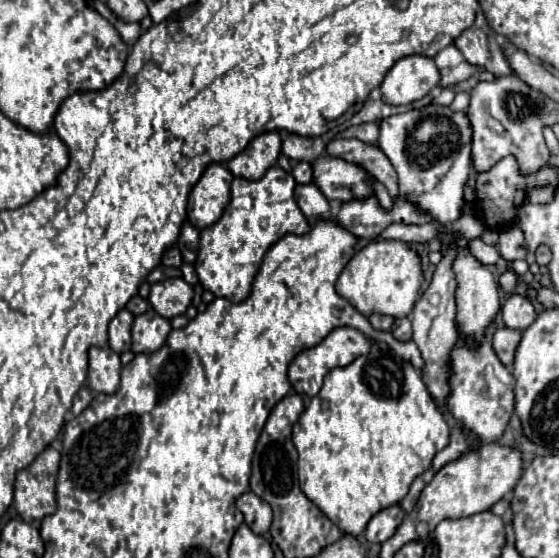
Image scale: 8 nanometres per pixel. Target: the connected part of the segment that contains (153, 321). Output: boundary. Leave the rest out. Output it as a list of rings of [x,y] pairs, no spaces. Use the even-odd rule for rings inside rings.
[[[148,308],[144,314],[134,318],[134,324],[132,324],[132,352],[142,354],[142,352],[158,350],[166,342],[170,330],[172,330],[170,320],[162,318],[156,310]]]

